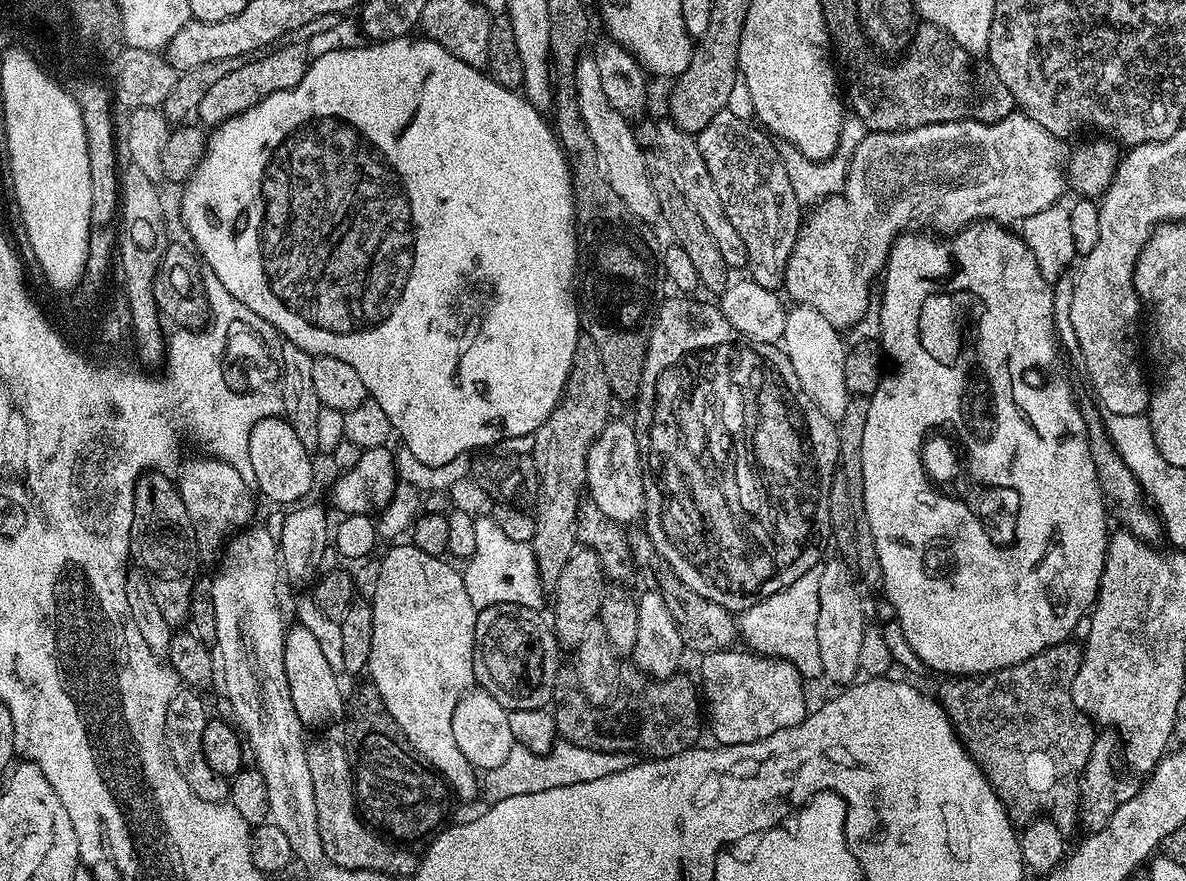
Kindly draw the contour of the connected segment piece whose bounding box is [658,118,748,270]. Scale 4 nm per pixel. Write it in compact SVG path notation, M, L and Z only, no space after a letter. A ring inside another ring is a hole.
M664 118L658 123L658 142L662 146L662 151L666 153L670 167L674 170L674 178L678 182L678 187L682 190L682 194L686 194L686 202L690 202L690 206L694 206L698 218L702 218L702 226L706 226L706 230L710 230L710 238L714 238L729 269L747 269L746 245L742 242L741 235L734 230L733 223L726 218L722 201L718 198L717 187L714 186L713 179L710 178L710 173L706 168L705 159L702 158L697 137L693 133L682 131L672 123L671 119Z

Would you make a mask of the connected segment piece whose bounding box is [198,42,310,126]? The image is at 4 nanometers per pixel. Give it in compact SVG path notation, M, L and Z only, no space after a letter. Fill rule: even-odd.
M285 43L280 46L285 46L285 48L277 47L272 50L277 50L277 52L269 51L267 54L257 55L247 62L240 62L235 66L229 67L224 77L220 78L214 86L210 86L205 90L205 97L202 98L198 109L199 123L204 126L222 124L224 121L229 120L231 116L237 116L239 112L250 110L250 106L260 104L262 98L266 98L275 92L281 92L283 88L291 89L294 86L298 86L298 82L302 82L302 78L306 74L310 56L307 56L299 48L301 47L299 43L293 43ZM268 54L269 56L264 56Z

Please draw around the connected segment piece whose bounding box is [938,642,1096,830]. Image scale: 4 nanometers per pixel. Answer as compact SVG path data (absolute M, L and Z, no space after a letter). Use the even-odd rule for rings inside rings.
M1072 642L1057 644L1020 664L999 668L997 672L985 672L983 676L971 678L958 676L945 679L945 684L938 691L941 706L952 719L952 725L962 737L968 751L978 756L980 767L987 771L992 789L1007 808L1013 825L1023 826L1041 814L1047 814L1062 830L1077 827L1080 780L1078 765L1088 760L1096 733L1093 721L1077 710L1072 697L1072 683L1081 655L1081 649L1077 645L1075 648ZM1068 740L1077 740L1076 757L1069 758L1063 773L1061 766L1056 763L1056 752L1066 751Z

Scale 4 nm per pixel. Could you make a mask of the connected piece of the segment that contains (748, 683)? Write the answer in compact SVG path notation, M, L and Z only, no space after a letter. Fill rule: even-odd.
M717 650L709 652L700 664L700 680L702 696L706 701L706 712L712 715L712 732L716 735L715 743L749 744L766 739L778 730L786 730L790 726L798 726L810 711L808 700L804 697L805 677L786 658L777 658L757 654L752 650Z

